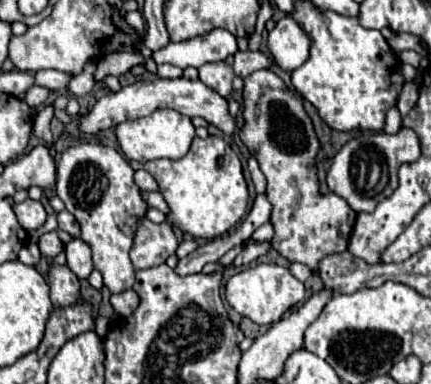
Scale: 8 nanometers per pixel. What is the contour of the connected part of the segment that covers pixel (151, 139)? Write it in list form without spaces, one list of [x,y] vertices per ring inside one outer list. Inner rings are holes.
[[[155,112],[137,118],[131,122],[123,122],[115,128],[119,146],[129,160],[139,160],[139,162],[149,162],[157,158],[169,158],[169,160],[179,160],[183,154],[187,154],[193,138],[195,138],[195,126],[155,126]]]

